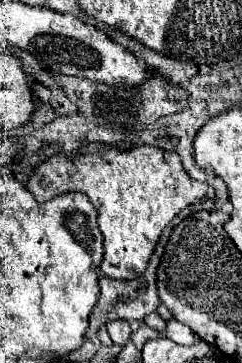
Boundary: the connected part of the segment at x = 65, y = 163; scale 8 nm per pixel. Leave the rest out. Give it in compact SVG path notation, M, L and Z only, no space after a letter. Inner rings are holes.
M91 143L81 151L73 151L73 153L63 151L63 153L51 155L47 161L35 167L35 173L31 175L27 189L35 195L39 203L45 203L67 191L81 191L91 199L91 203L99 211L99 229L105 239L103 241L105 253L103 253L103 261L99 269L107 277L115 277L115 279L133 279L135 275L143 273L147 267L147 259L151 257L155 243L161 231L165 229L165 225L187 205L193 205L201 199L215 197L211 185L199 183L185 173L181 159L175 151L167 151L153 145L141 145L135 149L119 149L107 143Z

